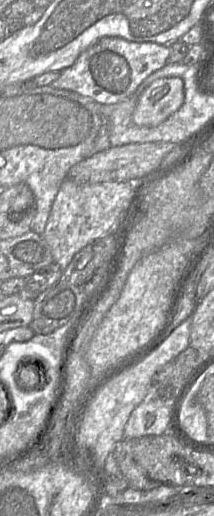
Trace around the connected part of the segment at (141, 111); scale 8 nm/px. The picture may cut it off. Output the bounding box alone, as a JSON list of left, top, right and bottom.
[132,78,184,126]

